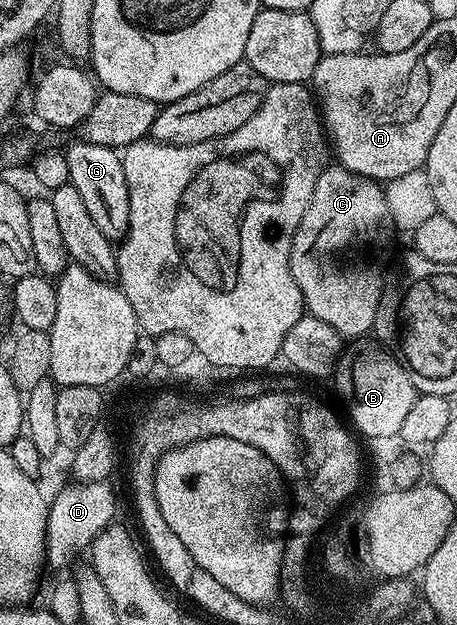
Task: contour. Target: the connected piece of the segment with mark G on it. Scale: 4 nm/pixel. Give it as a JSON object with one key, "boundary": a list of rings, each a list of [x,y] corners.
{"boundary":[[[80,140],[74,142],[70,150],[64,151],[69,185],[75,188],[75,192],[79,192],[99,232],[103,232],[103,236],[107,236],[110,242],[120,243],[129,227],[129,193],[121,154],[111,148],[103,148],[103,144],[87,144]]]}

